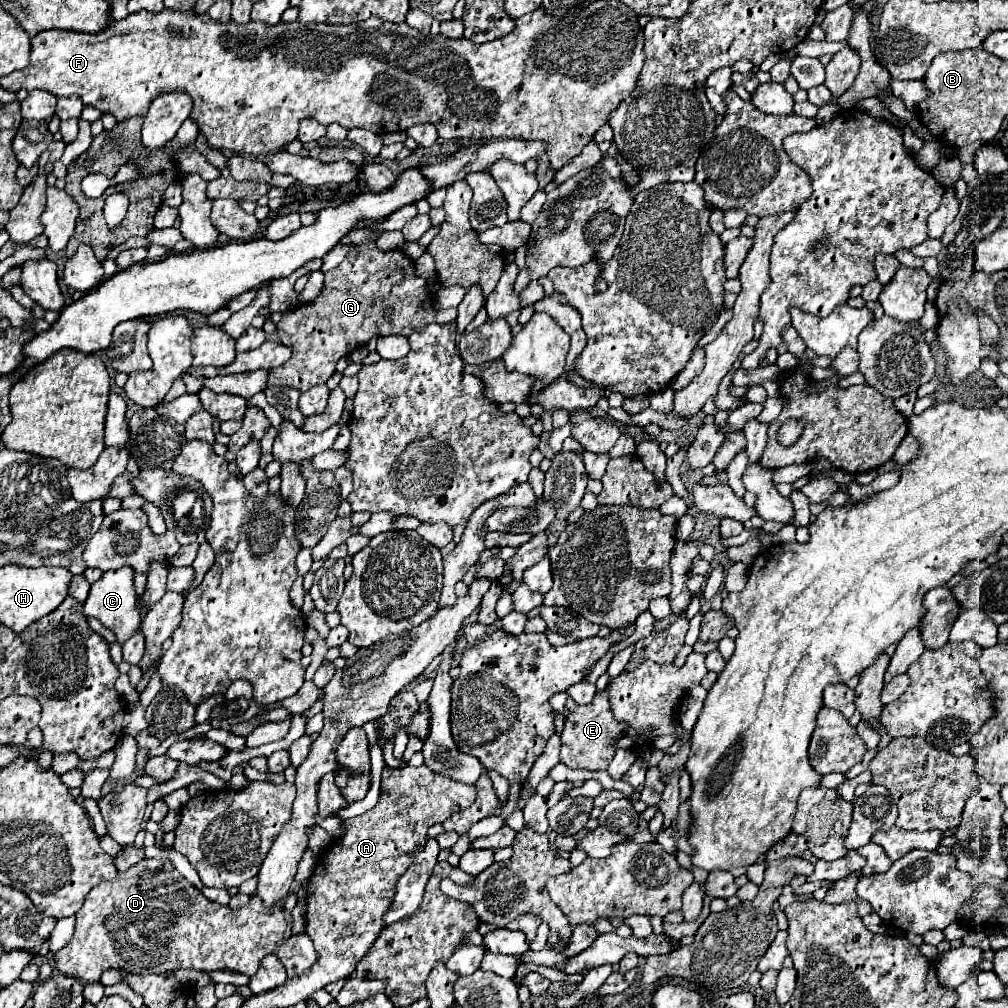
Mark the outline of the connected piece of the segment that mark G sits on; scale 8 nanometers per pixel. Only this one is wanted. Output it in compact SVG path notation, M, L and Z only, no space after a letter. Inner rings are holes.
M362 243L358 253L350 253L336 269L324 273L324 277L326 281L316 301L300 303L296 309L282 313L276 333L282 343L292 347L292 357L268 373L266 389L286 385L304 393L314 385L326 383L336 371L338 359L364 347L372 337L408 337L428 323L456 319L456 309L446 313L432 309L426 279L416 277L414 261L398 249L382 253L374 243Z

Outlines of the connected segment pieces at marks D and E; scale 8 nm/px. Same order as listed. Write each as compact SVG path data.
M142 859L138 861L136 865L132 865L130 869L126 871L118 871L118 875L110 881L102 881L98 883L96 887L90 889L90 893L86 895L84 899L84 905L80 907L80 911L76 913L76 929L74 929L74 935L70 939L70 943L60 949L54 959L56 959L56 969L68 977L74 977L82 983L92 983L92 981L98 981L100 975L110 969L110 967L122 967L124 971L128 973L138 973L138 975L152 975L152 973L166 973L166 971L176 971L176 969L198 969L198 971L222 971L222 969L228 969L228 971L236 971L236 973L244 973L248 977L252 977L256 973L256 969L260 969L260 961L270 955L276 947L276 943L282 939L284 935L284 929L286 929L286 919L284 919L284 913L282 909L276 905L272 909L264 909L260 899L258 897L252 897L248 901L248 905L240 907L238 911L230 911L226 905L218 905L214 901L208 901L200 889L196 889L194 885L190 885L180 873L178 869L168 861L168 859Z
M602 691L602 695L596 695L590 705L578 705L578 709L566 717L564 731L560 735L560 761L570 769L606 769L616 751L610 747L610 743L618 739L622 731L624 725L612 719L608 695Z

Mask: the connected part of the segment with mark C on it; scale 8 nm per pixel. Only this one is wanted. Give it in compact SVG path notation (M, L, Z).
M122 567L116 571L106 571L90 589L90 595L84 603L84 615L98 619L104 627L108 627L114 635L116 641L122 643L128 637L140 633L142 627L142 615L138 609L138 595L134 593L134 583L132 583L134 571L132 567Z

